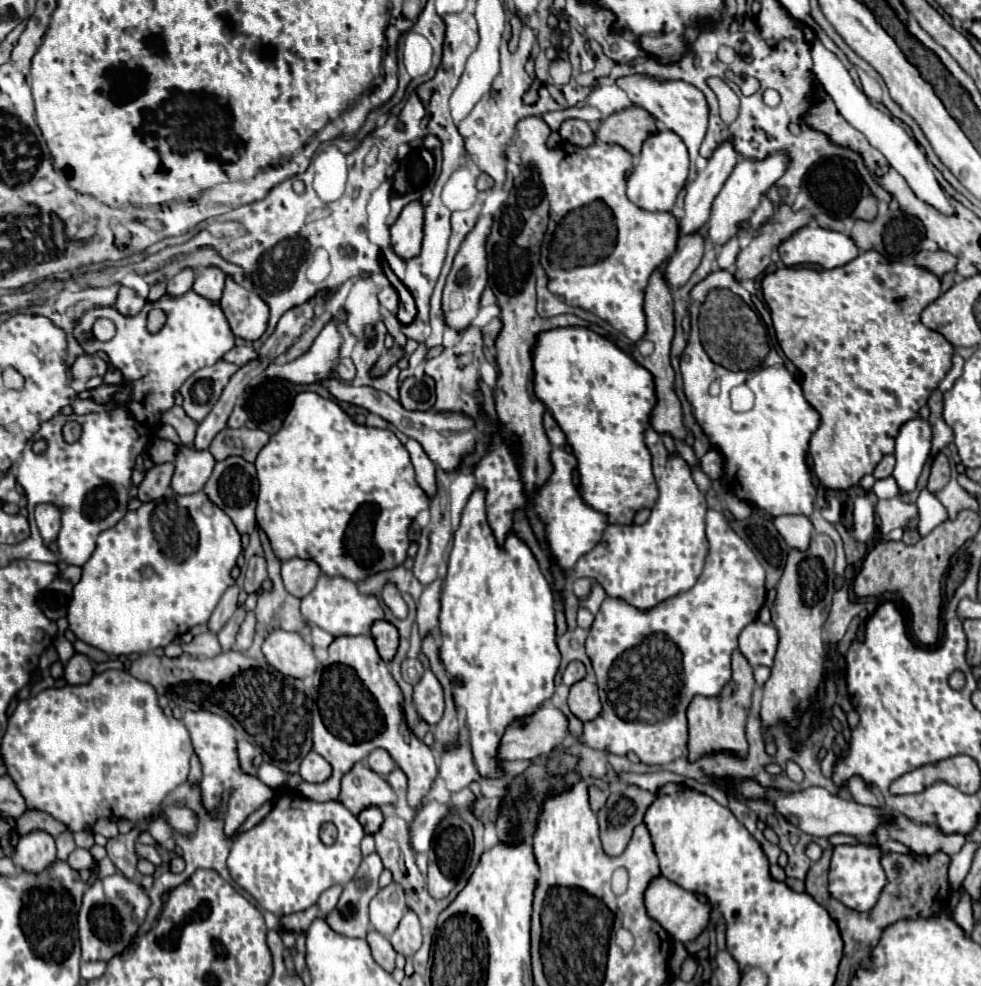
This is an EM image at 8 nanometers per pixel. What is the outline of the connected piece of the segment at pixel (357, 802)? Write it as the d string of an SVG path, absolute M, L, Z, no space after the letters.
M358 763L358 771L348 771L342 777L342 791L338 801L344 803L350 813L358 815L366 807L392 805L398 801L398 797L378 773Z

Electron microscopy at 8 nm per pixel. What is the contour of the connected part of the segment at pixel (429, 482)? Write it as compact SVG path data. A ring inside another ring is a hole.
M408 439L406 449L408 449L412 465L416 469L416 481L418 481L418 485L432 499L436 495L436 467L434 467L434 463L428 459L428 455L424 453L424 449L420 447L418 441Z

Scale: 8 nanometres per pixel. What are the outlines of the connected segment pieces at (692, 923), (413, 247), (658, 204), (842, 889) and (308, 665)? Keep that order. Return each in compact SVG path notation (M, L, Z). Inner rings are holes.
M658 877L650 883L646 895L646 909L648 909L648 915L652 919L656 919L676 941L680 943L688 943L688 941L694 941L706 927L708 927L708 921L710 921L710 913L712 913L712 903L708 901L700 901L696 897L696 893L692 891L686 891L682 887L678 887L676 883L670 883L668 879L664 877Z
M420 201L406 205L390 227L390 247L400 259L412 259L420 253L422 245L422 227L424 227L424 209Z
M660 131L646 139L638 165L628 177L628 199L644 211L670 211L688 179L688 149L672 131Z
M868 845L834 847L830 863L830 885L828 885L830 895L854 911L870 911L876 905L882 887L886 885L886 875L880 865L880 855L882 855L880 849L870 849Z
M284 629L272 631L262 645L262 653L268 663L286 677L304 679L316 671L312 645L308 645L300 633L290 633Z

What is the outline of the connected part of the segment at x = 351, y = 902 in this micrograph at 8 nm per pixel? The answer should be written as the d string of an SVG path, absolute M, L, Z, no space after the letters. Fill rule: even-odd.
M376 853L362 859L356 877L344 885L338 905L322 919L332 931L344 937L366 937L368 933L368 903L378 893L378 877L384 871Z

